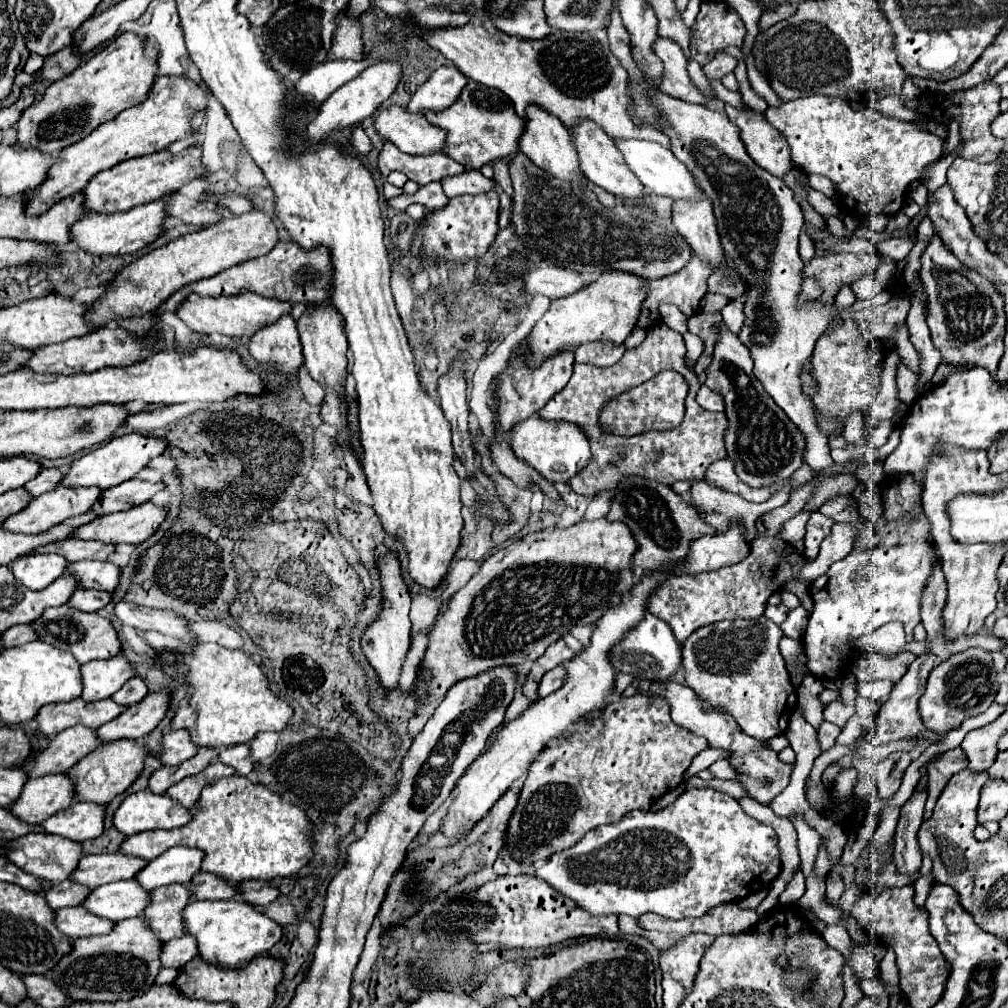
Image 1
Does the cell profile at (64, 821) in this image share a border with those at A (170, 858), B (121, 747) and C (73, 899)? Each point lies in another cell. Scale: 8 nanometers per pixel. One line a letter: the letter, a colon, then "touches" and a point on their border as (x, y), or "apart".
A: apart
B: touches (90, 801)
C: apart

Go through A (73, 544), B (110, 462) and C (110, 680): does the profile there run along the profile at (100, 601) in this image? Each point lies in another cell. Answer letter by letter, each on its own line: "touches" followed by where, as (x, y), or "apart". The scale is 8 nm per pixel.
A: apart
B: apart
C: apart

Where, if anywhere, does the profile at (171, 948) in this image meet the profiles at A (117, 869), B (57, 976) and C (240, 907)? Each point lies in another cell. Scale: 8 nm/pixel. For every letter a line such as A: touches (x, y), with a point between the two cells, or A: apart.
A: apart
B: touches (160, 954)
C: touches (196, 941)

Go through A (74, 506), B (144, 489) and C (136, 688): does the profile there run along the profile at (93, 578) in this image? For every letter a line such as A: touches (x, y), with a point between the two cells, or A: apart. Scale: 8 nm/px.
A: apart
B: apart
C: apart

